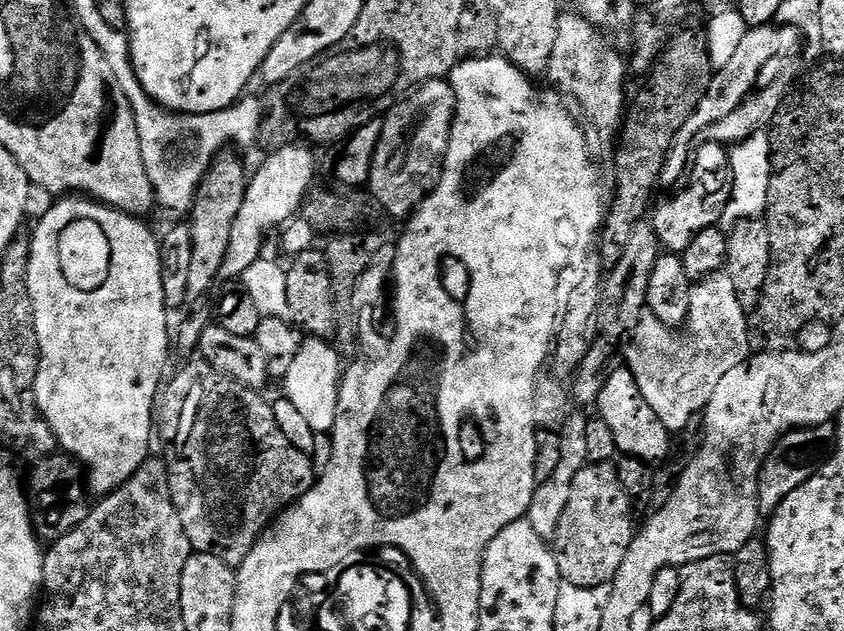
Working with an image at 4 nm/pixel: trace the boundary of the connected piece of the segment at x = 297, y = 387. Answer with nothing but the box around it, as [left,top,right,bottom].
[282,338,342,434]

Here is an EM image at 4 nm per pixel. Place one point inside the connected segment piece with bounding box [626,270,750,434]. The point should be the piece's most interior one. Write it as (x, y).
(677, 370)

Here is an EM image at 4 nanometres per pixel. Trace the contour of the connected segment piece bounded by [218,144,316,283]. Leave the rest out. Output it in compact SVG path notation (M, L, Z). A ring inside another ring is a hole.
M288 145L271 151L262 166L251 175L246 198L243 199L233 233L230 234L229 249L219 271L219 283L233 283L241 279L247 267L263 257L264 240L278 226L290 222L302 207L309 190L315 183L316 160L305 145Z

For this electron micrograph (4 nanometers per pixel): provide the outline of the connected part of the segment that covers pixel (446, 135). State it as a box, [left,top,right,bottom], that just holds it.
[367,79,456,218]

